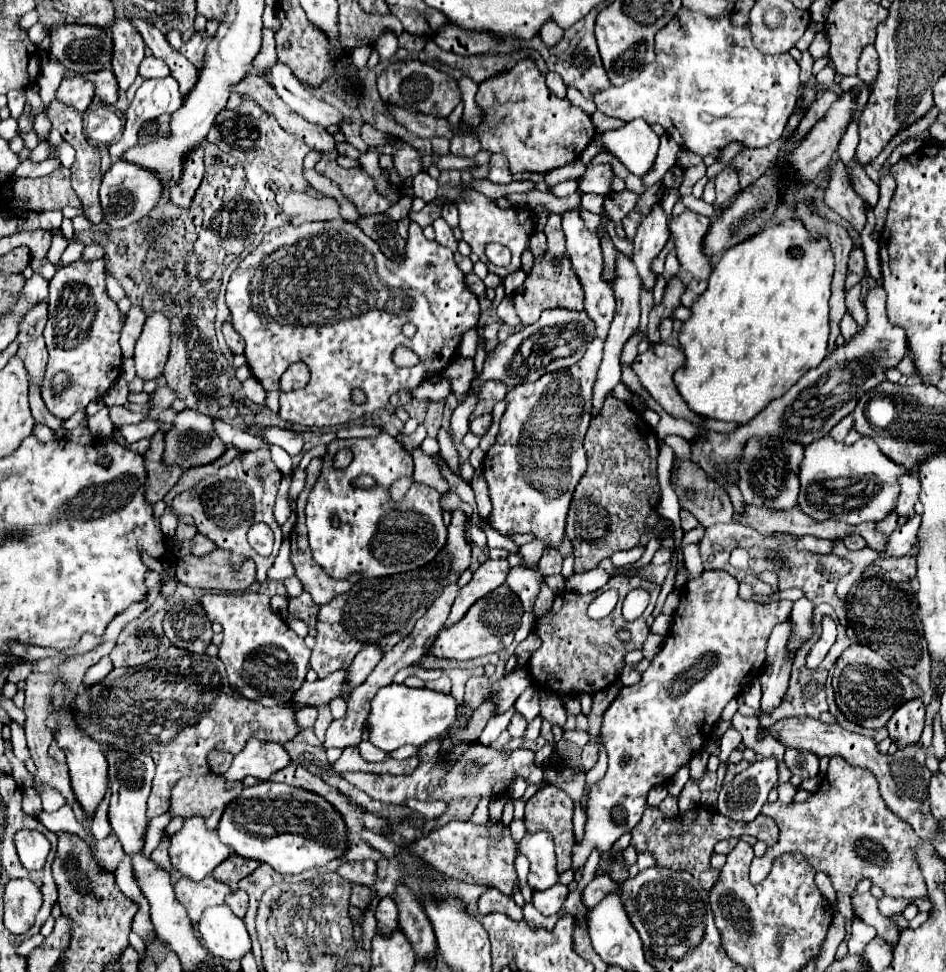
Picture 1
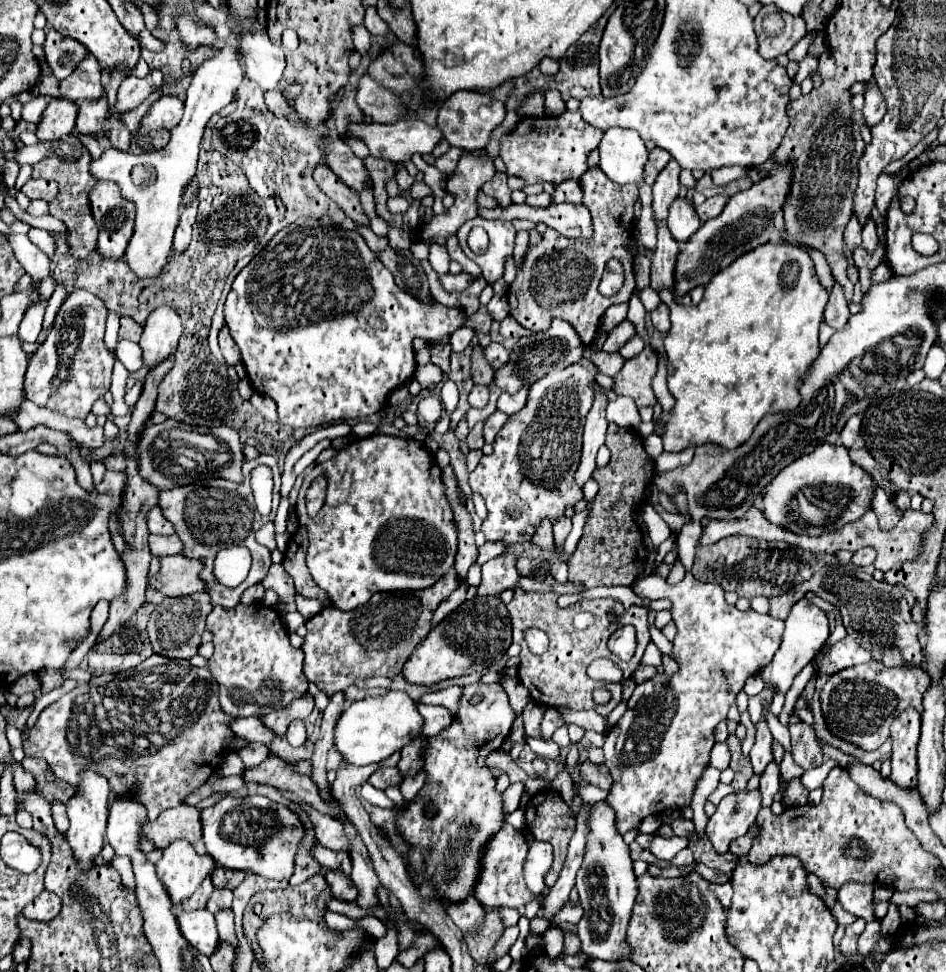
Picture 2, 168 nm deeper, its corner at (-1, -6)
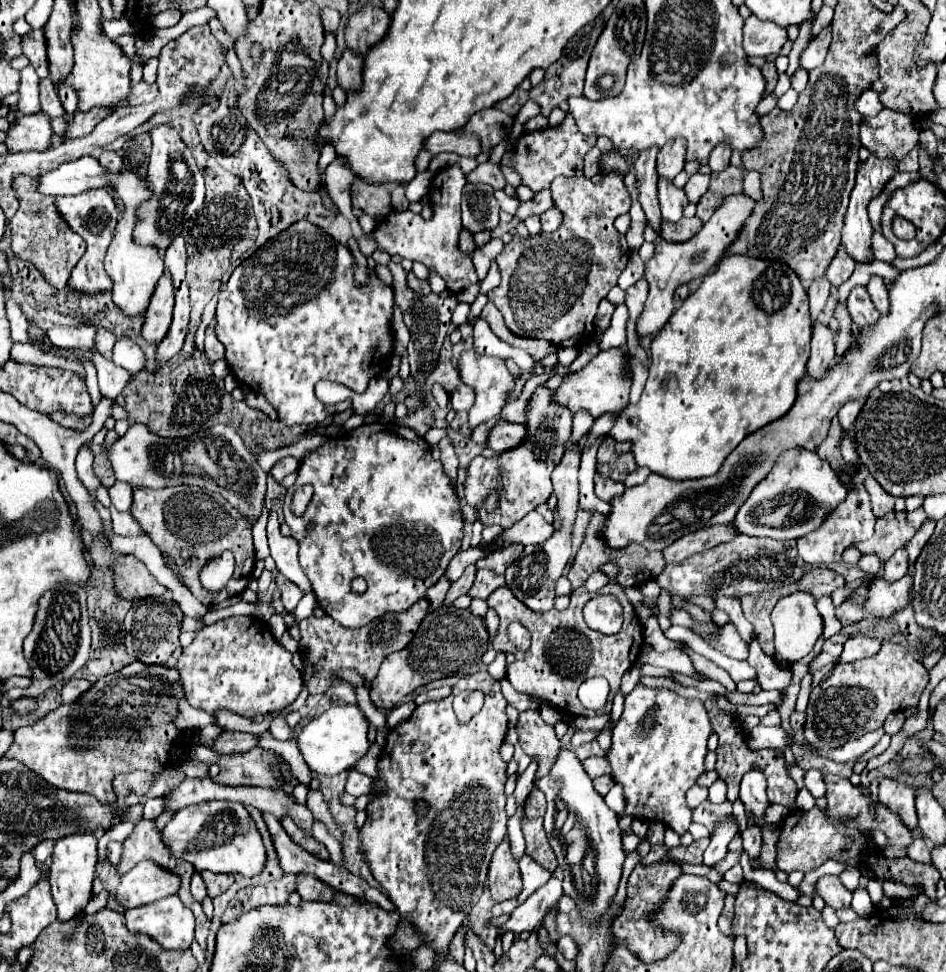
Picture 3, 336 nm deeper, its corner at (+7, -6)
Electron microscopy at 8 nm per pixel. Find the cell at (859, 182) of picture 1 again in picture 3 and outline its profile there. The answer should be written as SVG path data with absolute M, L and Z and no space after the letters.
M872 275L870 277L870 283L866 285L868 287L868 293L876 305L876 309L880 313L884 313L888 309L888 289L886 289L886 279L880 277L880 275Z

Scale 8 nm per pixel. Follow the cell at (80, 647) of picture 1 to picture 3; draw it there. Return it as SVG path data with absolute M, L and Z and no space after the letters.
M72 678L61 690L61 697L64 703L73 703L74 699L79 699L82 693L91 687L92 684L85 679Z

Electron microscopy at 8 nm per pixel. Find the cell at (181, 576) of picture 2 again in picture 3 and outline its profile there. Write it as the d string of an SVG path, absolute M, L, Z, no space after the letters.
M118 555L112 565L112 571L118 593L124 599L134 601L144 597L158 597L168 591L150 575L146 565L134 555Z

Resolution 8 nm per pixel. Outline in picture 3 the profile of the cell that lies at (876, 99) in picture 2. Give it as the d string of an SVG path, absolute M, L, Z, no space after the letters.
M882 109L878 115L864 119L860 127L860 143L880 159L894 157L902 161L902 157L918 145L918 135L920 131L912 119L890 109Z

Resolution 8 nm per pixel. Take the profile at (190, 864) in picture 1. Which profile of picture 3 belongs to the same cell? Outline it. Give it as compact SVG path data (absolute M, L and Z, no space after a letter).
M142 861L122 877L114 897L122 907L140 907L176 895L178 887L180 875L166 871L166 867L154 861Z

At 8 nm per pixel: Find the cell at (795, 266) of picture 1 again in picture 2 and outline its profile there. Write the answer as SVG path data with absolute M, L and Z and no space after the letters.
M760 245L716 273L706 285L704 299L696 307L677 303L671 289L657 293L670 309L670 329L664 339L664 349L668 389L676 403L670 411L662 411L658 421L640 421L634 427L638 435L645 438L656 431L656 423L662 423L664 431L660 437L664 451L684 451L690 445L698 447L706 443L730 451L750 439L764 415L792 411L800 405L798 379L818 357L818 327L828 299L828 293L816 279L808 253L792 245Z

